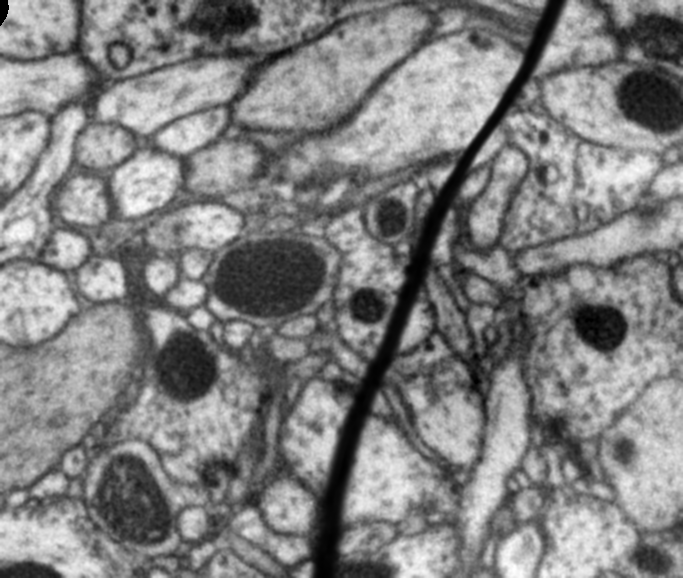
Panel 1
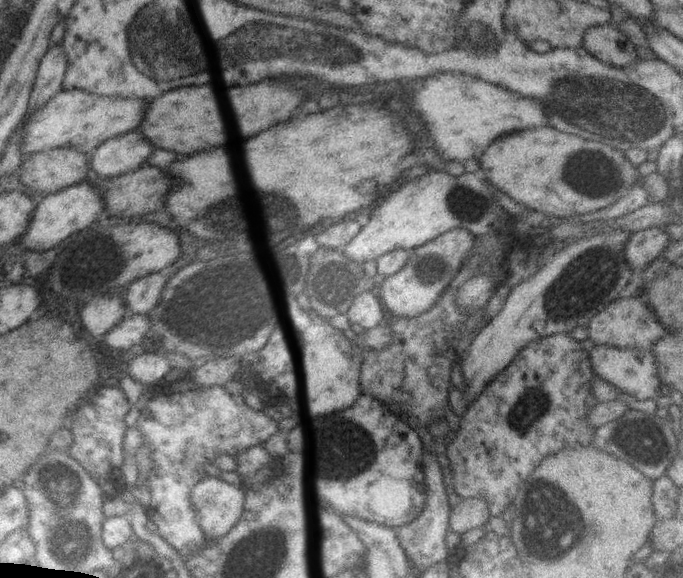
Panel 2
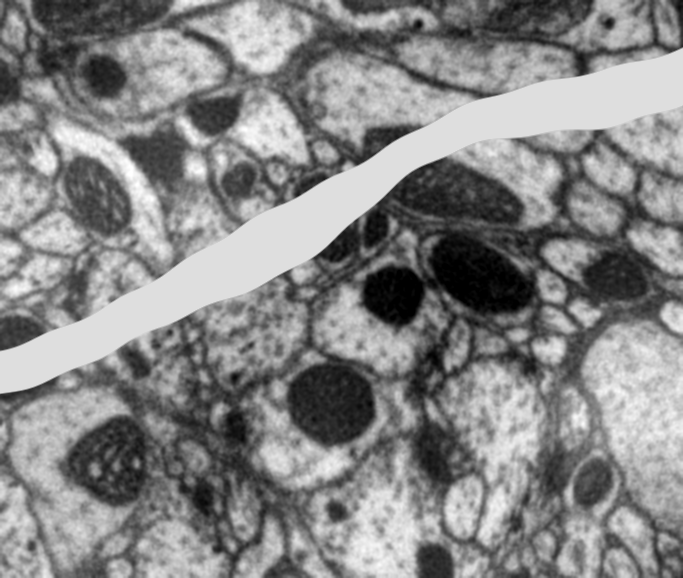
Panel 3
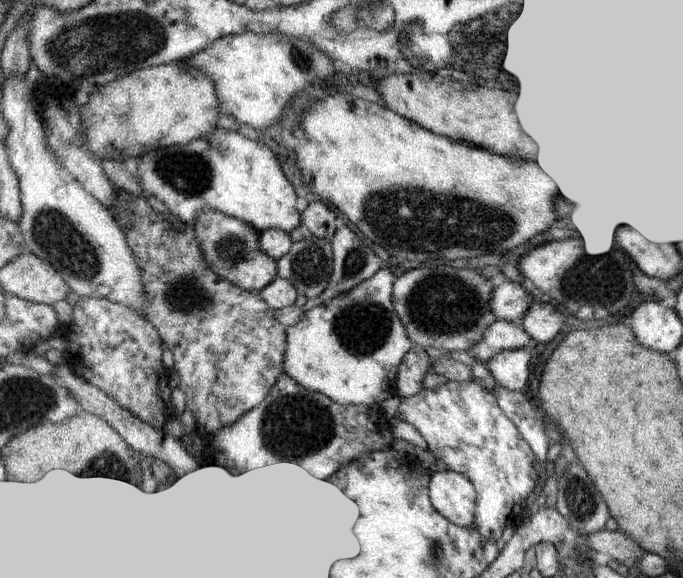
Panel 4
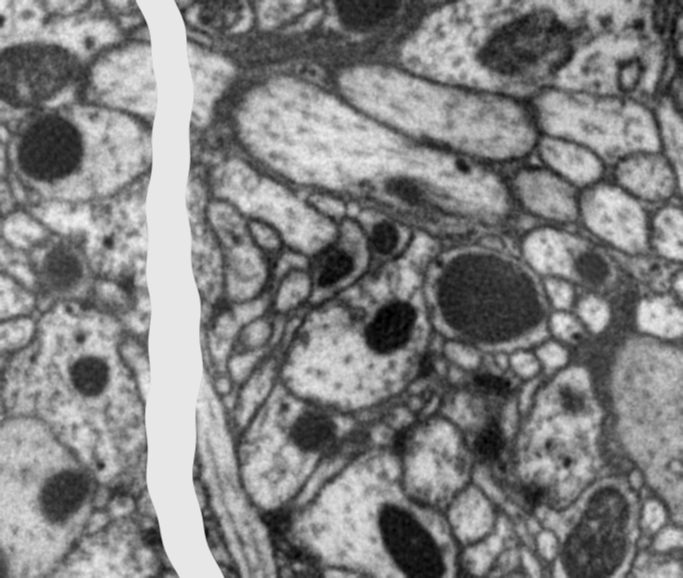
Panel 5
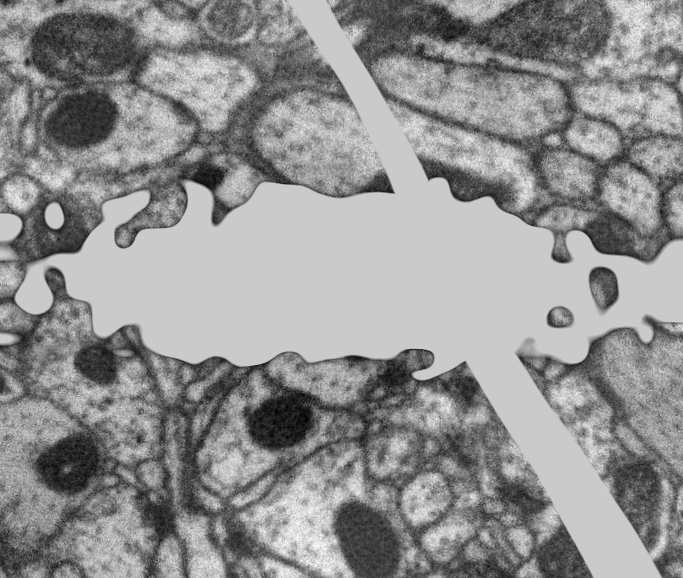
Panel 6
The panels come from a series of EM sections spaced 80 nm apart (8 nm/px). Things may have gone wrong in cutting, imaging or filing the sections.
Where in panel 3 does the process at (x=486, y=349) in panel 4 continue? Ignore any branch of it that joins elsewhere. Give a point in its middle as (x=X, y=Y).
(x=555, y=319)

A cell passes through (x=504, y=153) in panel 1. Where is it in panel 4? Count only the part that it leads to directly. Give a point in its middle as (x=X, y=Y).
(x=234, y=248)

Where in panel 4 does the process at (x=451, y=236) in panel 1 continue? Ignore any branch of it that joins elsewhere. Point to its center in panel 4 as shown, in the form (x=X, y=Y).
(x=280, y=293)

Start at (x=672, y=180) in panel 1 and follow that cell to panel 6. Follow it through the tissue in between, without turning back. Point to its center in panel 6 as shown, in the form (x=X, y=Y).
(x=24, y=194)

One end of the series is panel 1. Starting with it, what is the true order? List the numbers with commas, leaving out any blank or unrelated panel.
1, 5, 6, 2, 3, 4

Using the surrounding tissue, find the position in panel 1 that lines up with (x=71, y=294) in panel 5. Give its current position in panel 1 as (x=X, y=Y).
(x=634, y=242)

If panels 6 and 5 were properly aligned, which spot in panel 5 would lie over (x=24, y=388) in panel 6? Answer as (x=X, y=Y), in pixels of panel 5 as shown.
(x=19, y=410)

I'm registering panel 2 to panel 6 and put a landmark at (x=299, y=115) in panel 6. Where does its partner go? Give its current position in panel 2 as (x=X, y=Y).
(x=379, y=126)

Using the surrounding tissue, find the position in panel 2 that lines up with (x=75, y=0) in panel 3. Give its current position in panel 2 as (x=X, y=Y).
(x=620, y=108)

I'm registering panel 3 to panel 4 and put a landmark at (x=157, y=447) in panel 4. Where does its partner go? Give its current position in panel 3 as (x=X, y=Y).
(x=176, y=416)

